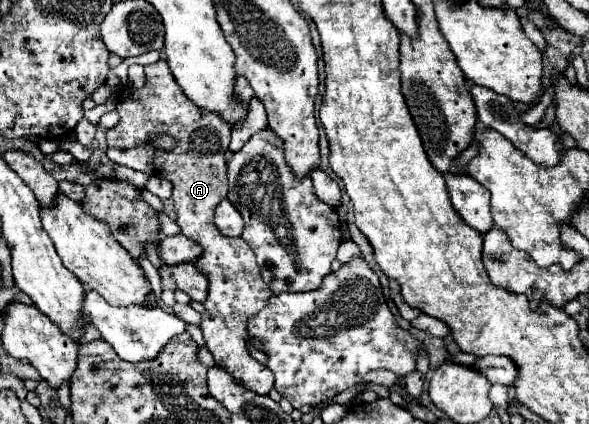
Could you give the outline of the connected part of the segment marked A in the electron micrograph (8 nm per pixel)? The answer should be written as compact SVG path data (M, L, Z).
M156 61L144 65L146 83L142 89L126 87L118 95L118 115L120 121L116 127L106 131L108 147L132 149L150 145L154 135L170 135L176 139L176 149L172 153L160 153L154 149L154 175L168 179L174 185L172 199L176 207L176 223L182 233L196 241L204 253L196 261L196 269L208 279L208 297L204 301L200 329L208 351L214 355L216 365L228 369L236 381L246 389L256 391L258 395L268 395L274 387L272 371L266 365L260 365L246 347L248 337L248 319L254 317L266 303L272 291L260 277L254 253L248 243L242 239L224 237L214 225L216 205L226 199L228 181L226 181L226 151L230 143L230 127L224 125L224 119L218 113L200 109L176 85L172 71L166 61Z

